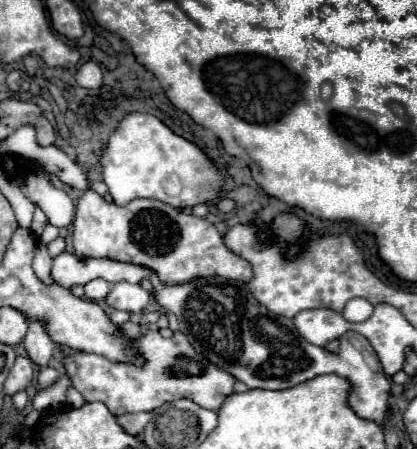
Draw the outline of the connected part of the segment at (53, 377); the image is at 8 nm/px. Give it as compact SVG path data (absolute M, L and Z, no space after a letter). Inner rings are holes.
M48 366L48 368L42 368L40 374L38 374L36 390L44 390L44 388L52 386L60 376L62 376L62 374L60 374L60 370L56 370L56 368L50 368L50 366Z

